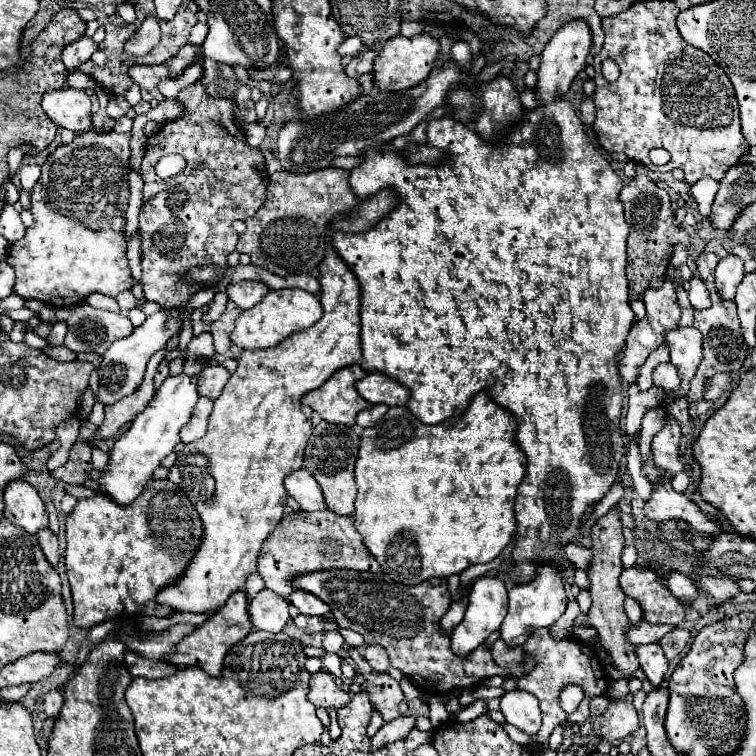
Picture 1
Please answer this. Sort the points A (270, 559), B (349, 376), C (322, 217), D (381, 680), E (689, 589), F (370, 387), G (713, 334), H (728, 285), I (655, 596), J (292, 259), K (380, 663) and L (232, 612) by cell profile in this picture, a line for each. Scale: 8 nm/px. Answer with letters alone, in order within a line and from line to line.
A
B
C J
D
E
F
G
H
I
K
L

